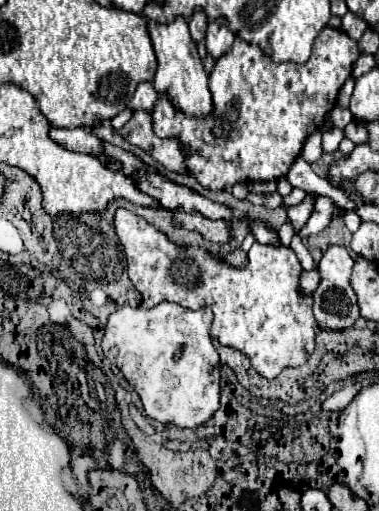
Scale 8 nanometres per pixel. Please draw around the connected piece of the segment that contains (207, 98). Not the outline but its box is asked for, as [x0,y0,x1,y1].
[149,16,211,116]

